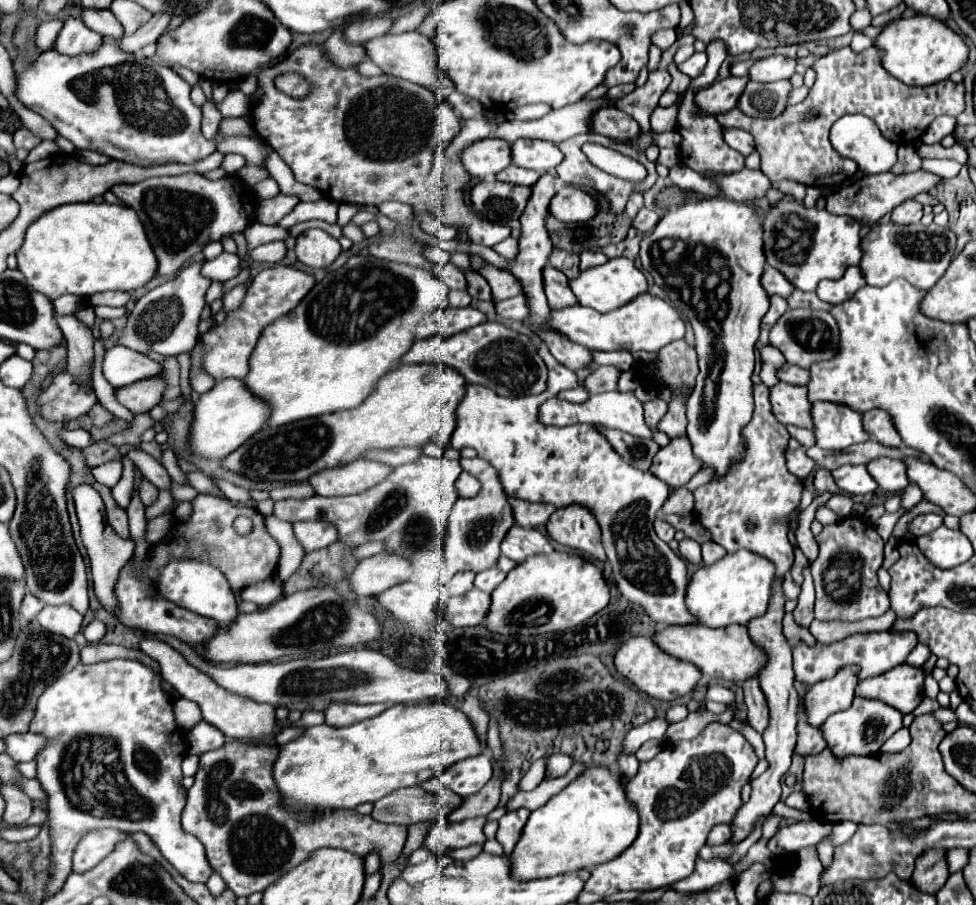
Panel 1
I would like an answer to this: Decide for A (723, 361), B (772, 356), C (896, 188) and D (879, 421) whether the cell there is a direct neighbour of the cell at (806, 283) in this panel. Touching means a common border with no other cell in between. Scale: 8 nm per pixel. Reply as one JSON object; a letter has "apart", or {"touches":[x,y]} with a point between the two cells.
{"A":{"touches":[762,240]},"B":"apart","C":{"touches":[846,215]},"D":"apart"}

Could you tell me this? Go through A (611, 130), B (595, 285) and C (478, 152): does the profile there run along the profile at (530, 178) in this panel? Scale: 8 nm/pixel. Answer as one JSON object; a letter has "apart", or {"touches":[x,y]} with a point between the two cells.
{"A":"apart","B":"apart","C":{"touches":[503,169]}}

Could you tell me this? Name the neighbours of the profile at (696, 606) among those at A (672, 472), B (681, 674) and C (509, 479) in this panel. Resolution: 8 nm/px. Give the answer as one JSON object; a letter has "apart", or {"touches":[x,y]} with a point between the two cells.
{"A":"apart","B":"apart","C":{"touches":[686,604]}}

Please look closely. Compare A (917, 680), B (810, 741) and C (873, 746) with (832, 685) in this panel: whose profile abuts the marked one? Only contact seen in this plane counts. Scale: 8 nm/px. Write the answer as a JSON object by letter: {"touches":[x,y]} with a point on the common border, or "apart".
{"A":{"touches":[855,687]},"B":{"touches":[808,719]},"C":{"touches":[839,710]}}

